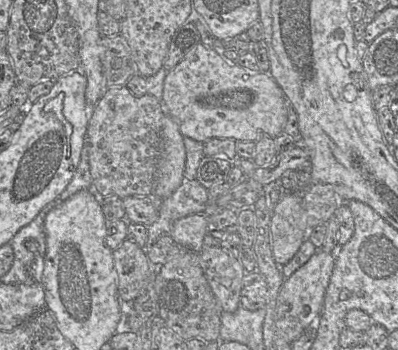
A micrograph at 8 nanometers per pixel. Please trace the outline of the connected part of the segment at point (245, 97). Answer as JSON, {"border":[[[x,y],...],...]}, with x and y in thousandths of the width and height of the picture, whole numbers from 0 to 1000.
{"border":[[[508,120],[420,206],[405,291],[417,323],[445,349],[455,383],[505,409],[533,394],[638,406],[663,391],[691,394],[711,377],[726,326],[726,291],[678,209],[633,206],[595,183],[580,183]]]}

